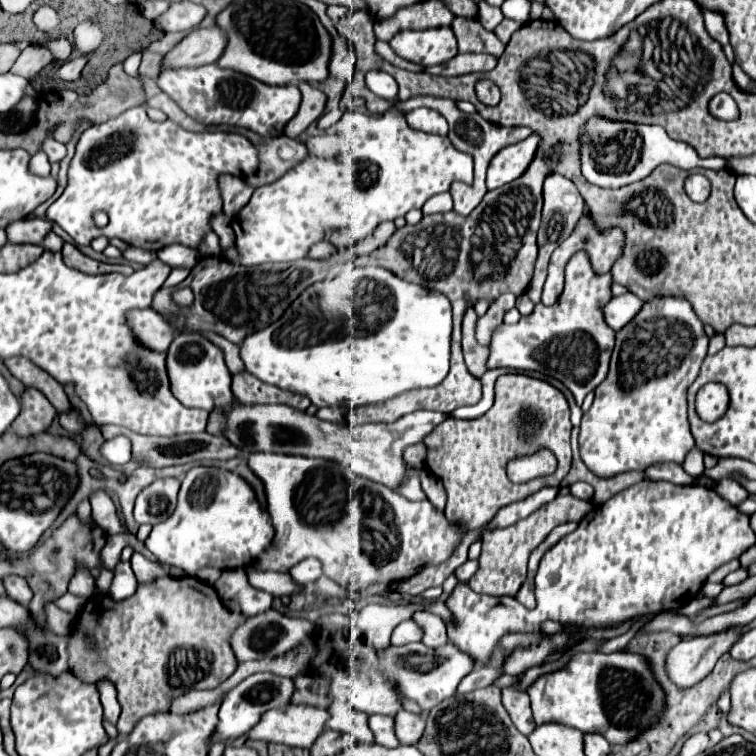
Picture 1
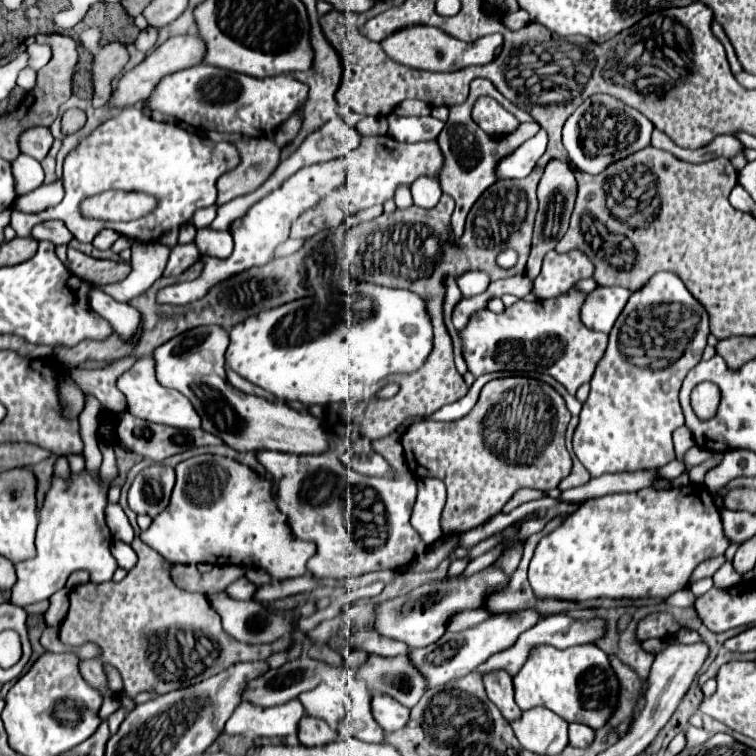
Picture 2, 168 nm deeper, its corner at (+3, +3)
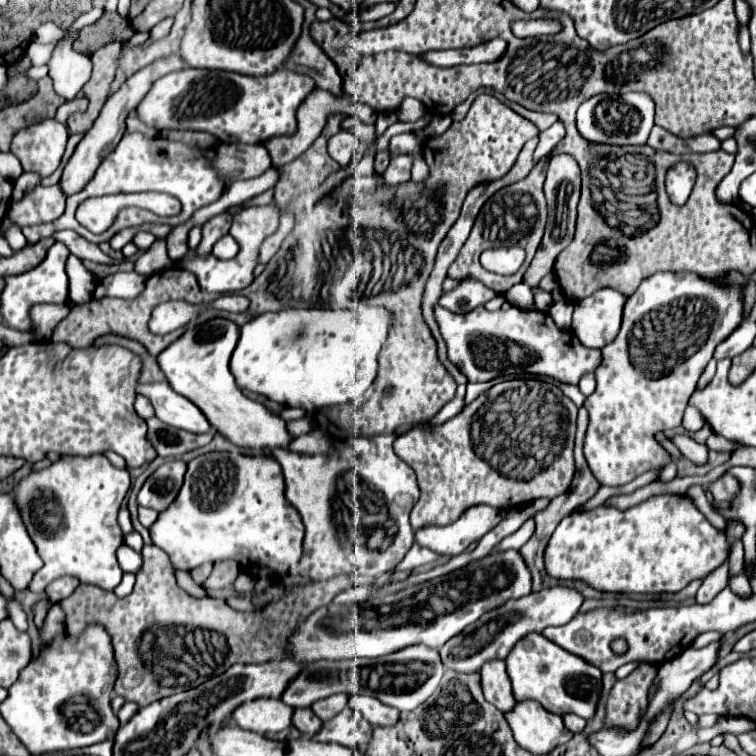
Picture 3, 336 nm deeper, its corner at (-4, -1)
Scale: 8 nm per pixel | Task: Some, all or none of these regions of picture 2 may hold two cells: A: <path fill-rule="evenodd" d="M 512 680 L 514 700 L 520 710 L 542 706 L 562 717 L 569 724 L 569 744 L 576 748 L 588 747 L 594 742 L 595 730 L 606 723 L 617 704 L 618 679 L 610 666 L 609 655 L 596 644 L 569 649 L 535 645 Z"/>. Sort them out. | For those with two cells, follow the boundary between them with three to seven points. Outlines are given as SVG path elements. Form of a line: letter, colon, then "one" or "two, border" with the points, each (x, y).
A: two, border (569, 724), (572, 721), (582, 722), (594, 730)

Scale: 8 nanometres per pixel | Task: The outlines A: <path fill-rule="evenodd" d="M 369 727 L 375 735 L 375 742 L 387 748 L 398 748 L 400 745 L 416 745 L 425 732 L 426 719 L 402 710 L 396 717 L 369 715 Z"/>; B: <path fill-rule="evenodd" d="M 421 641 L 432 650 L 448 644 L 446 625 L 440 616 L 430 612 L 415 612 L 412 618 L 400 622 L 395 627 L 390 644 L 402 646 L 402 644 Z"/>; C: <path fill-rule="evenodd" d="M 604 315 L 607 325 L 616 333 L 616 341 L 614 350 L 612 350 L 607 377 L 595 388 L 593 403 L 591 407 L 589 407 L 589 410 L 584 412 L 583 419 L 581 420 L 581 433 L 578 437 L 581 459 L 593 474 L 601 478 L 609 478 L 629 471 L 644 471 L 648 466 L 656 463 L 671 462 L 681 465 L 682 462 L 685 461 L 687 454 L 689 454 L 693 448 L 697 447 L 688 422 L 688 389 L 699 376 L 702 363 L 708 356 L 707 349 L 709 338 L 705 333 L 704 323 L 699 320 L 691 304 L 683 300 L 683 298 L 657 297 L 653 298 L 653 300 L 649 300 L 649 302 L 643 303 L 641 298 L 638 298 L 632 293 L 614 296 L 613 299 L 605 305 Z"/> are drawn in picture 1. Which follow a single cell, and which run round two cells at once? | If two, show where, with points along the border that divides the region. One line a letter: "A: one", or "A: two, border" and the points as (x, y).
A: two, border (394, 717), (394, 733), (400, 744)
B: two, border (412, 616), (423, 631), (422, 640)
C: two, border (644, 303), (639, 312), (616, 333)

